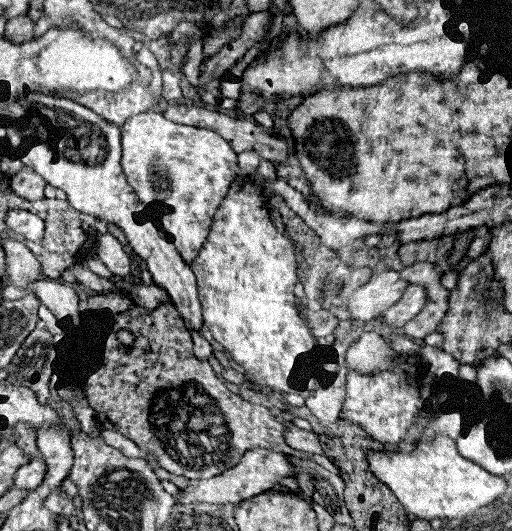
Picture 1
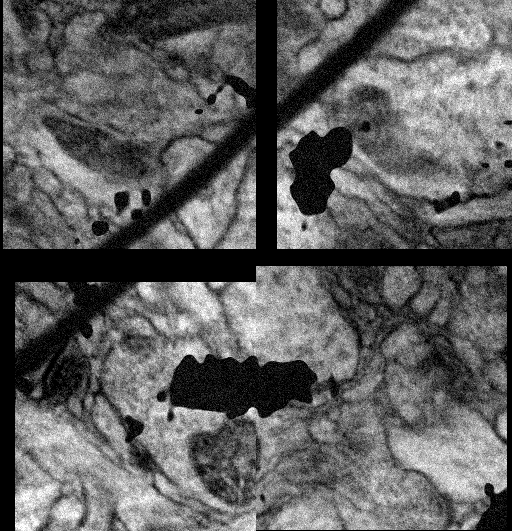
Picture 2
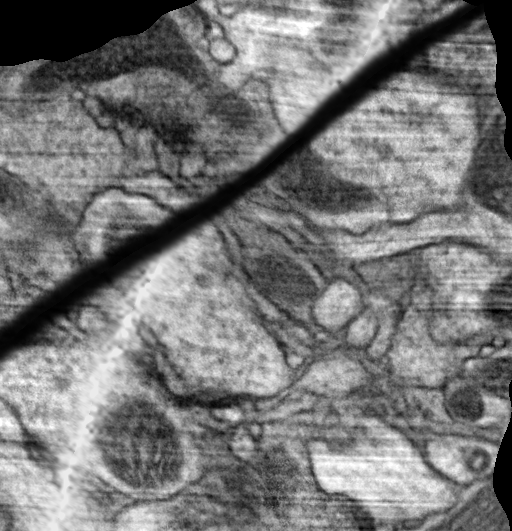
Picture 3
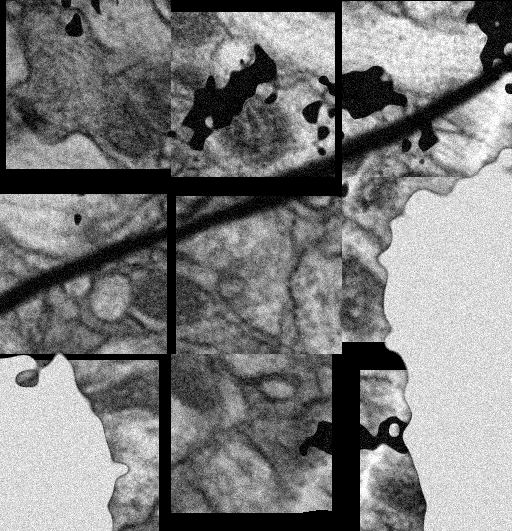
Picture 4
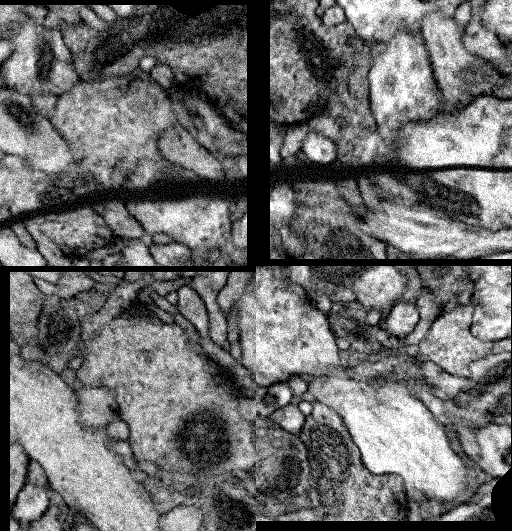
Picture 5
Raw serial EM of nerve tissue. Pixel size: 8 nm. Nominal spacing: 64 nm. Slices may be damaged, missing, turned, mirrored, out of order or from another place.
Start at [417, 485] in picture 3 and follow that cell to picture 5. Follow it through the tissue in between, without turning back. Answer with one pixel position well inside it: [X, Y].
[391, 428]

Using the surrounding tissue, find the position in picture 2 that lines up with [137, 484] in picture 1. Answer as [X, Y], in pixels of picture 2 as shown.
[190, 530]

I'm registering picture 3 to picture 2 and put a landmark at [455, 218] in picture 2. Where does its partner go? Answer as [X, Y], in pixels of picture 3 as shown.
[376, 248]

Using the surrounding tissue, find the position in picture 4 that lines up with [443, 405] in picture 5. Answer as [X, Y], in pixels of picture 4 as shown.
[26, 266]

